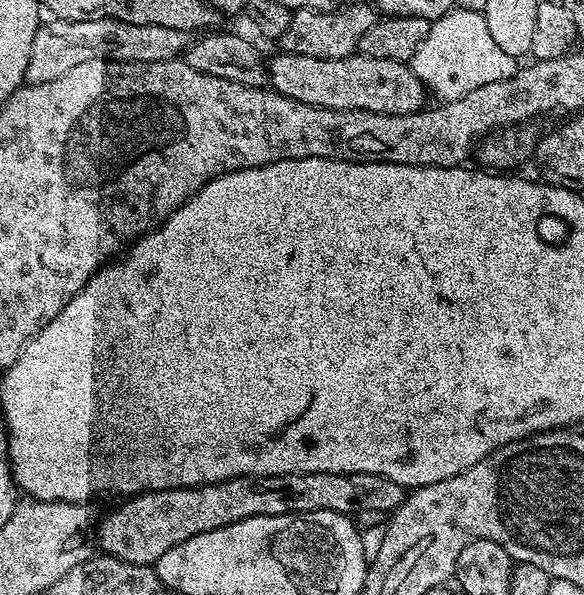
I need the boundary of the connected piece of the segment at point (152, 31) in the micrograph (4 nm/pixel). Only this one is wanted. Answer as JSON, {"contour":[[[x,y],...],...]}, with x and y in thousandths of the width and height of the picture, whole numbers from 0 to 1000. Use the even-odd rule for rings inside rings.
{"contour":[[[183,29],[163,35],[86,32],[80,37],[80,42],[79,37],[67,40],[62,66],[55,66],[55,92],[48,92],[45,136],[55,143],[96,133],[96,126],[110,126],[110,119],[132,113],[135,106],[151,106],[151,99],[247,106],[295,103],[317,91],[322,74],[322,57],[301,52],[295,45],[212,39]]]}

